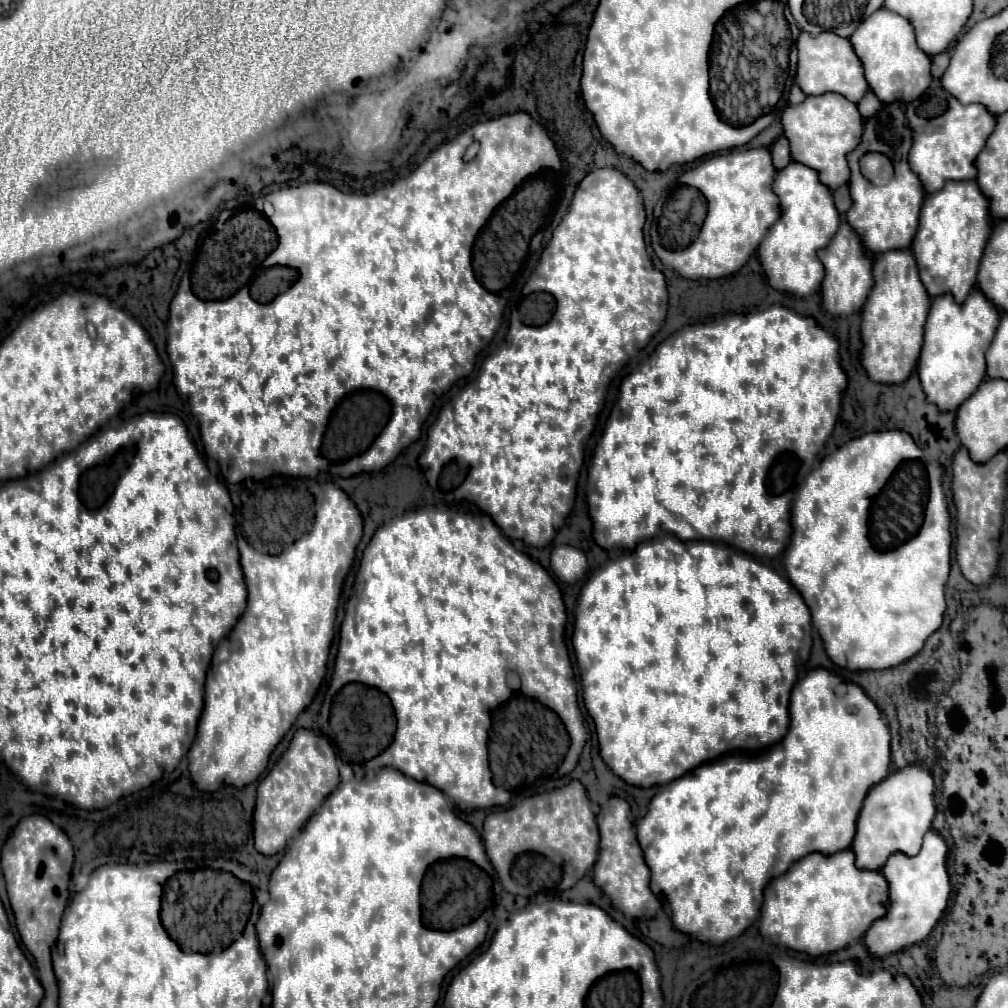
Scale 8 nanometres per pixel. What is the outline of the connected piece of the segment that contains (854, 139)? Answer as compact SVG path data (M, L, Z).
M839 93L809 95L803 103L787 107L783 113L783 135L791 143L791 157L819 171L821 181L829 189L837 189L849 181L847 155L859 145L863 133L863 117L857 103L847 101Z

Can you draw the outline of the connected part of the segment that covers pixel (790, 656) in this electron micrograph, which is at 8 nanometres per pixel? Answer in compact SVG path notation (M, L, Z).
M673 535L639 543L635 549L623 553L619 559L595 573L585 583L575 609L573 647L577 653L577 665L581 669L583 701L597 727L601 757L615 775L639 787L669 783L695 769L699 763L717 759L723 753L755 751L781 741L789 727L789 695L799 677L801 665L805 665L809 659L811 645L811 613L801 593L789 583L789 579L759 563L753 555L737 551L731 545L711 541L679 541Z

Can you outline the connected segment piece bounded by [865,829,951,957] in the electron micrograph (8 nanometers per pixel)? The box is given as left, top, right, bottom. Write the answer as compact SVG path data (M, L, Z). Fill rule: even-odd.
M935 829L927 831L923 847L915 857L907 857L905 853L893 853L887 859L881 871L889 881L889 907L887 913L879 917L879 921L875 921L865 933L865 945L871 953L883 957L913 943L919 943L929 935L929 931L943 915L951 895L951 881L945 861L947 843Z

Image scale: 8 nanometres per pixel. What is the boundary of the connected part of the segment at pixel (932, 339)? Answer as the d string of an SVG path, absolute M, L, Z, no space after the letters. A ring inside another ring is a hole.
M973 289L965 303L955 303L951 293L933 299L917 365L927 401L935 403L941 411L953 411L979 387L987 371L985 351L993 341L999 317L999 309L979 289Z

